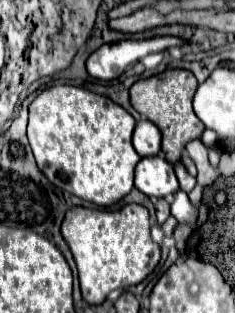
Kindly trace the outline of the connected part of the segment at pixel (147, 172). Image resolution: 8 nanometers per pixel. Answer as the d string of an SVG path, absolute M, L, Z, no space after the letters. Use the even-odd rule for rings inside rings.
M147 156L135 168L135 188L149 198L163 198L179 190L173 166L163 156Z

